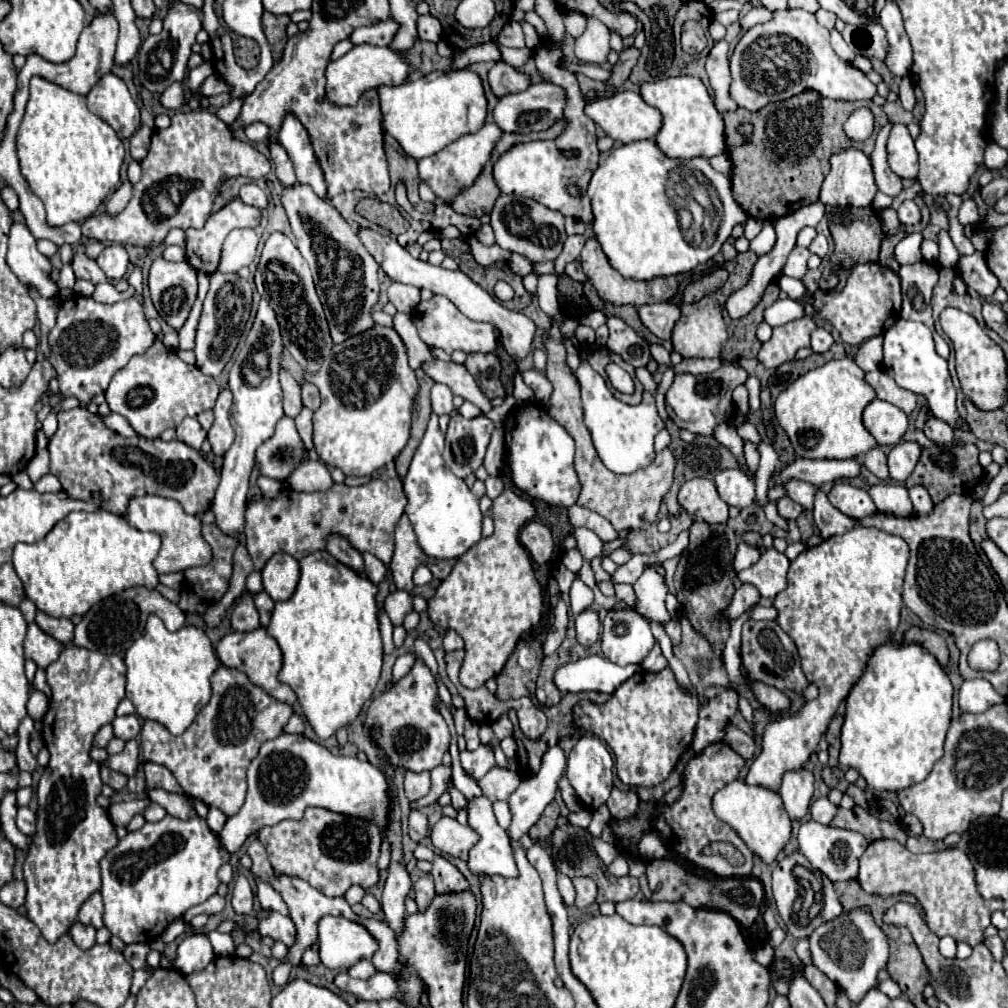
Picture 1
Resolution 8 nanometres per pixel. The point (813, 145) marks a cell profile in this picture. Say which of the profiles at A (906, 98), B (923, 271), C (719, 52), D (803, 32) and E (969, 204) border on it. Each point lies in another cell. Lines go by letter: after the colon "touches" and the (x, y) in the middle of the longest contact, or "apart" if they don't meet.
A: apart
B: apart
C: touches (730, 110)
D: touches (798, 94)
E: apart

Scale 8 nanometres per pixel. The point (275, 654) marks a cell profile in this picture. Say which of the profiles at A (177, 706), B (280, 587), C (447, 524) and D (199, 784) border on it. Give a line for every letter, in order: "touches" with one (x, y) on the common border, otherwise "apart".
A: touches (217, 656)
B: apart
C: apart
D: touches (254, 684)

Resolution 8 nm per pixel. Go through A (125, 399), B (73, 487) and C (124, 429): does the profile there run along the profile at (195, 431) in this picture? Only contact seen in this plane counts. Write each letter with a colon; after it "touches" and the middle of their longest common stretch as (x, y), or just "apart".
A: touches (184, 418)
B: touches (187, 444)
C: apart

